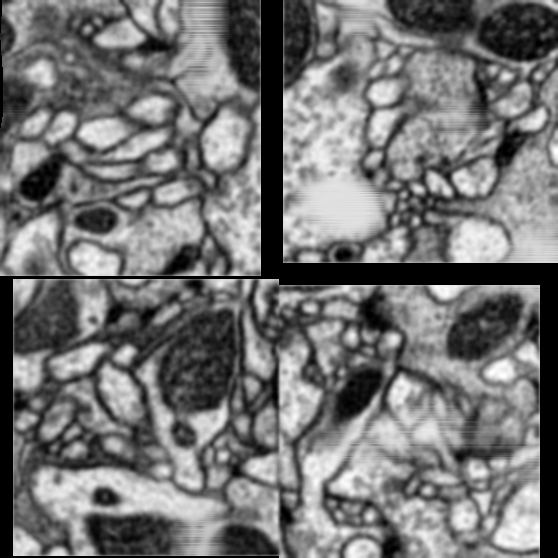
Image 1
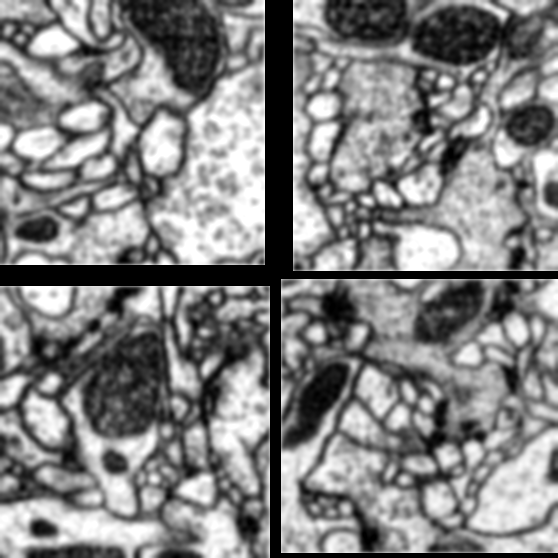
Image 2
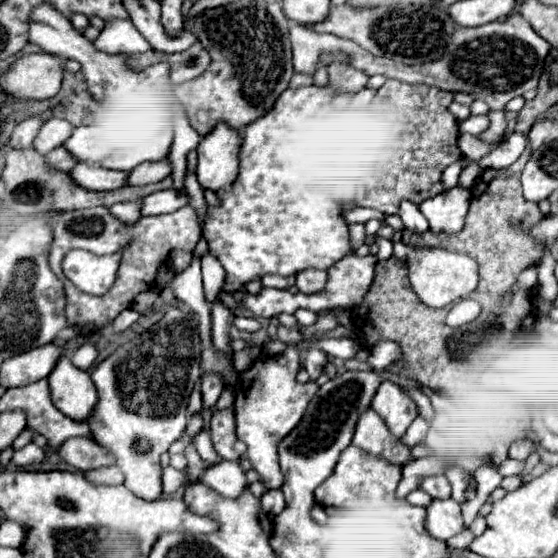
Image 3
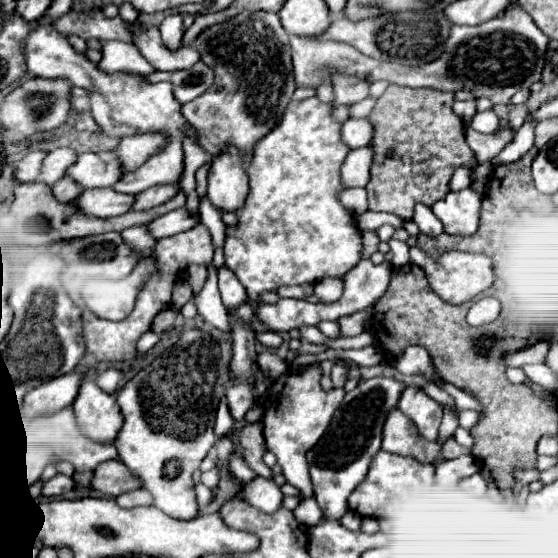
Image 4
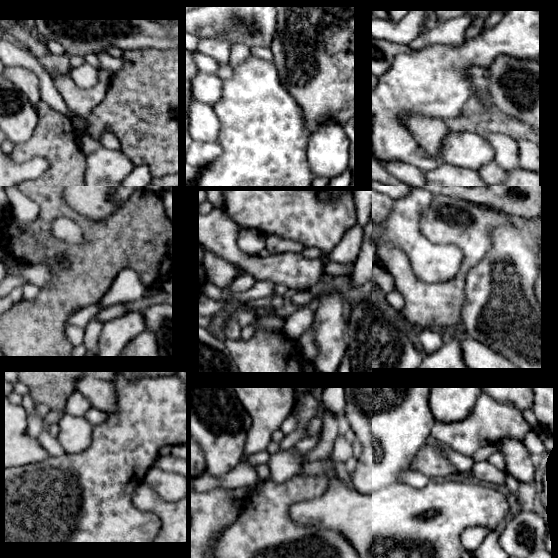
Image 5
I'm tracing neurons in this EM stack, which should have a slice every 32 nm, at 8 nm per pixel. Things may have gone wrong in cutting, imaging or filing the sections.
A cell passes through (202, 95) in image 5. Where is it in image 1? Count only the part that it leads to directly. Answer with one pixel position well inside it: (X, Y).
(388, 91)

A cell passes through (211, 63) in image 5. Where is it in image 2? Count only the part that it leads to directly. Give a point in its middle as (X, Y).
(331, 79)

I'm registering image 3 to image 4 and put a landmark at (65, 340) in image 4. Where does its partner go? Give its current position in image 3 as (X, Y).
(44, 312)

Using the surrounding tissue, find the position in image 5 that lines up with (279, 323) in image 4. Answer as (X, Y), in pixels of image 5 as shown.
(296, 280)

